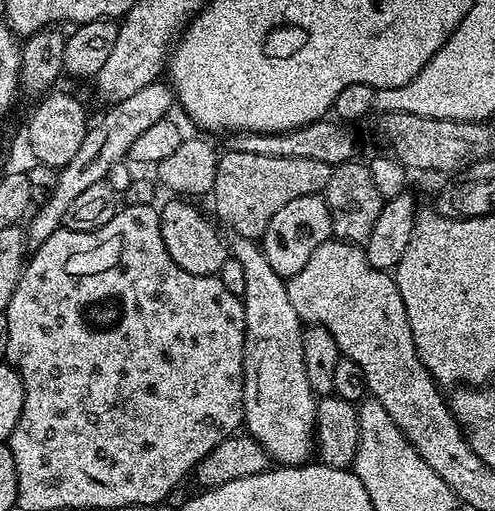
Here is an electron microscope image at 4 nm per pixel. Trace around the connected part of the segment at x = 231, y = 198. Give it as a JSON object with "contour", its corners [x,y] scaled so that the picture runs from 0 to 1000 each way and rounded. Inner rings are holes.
{"contour":[[[457,295],[440,305],[428,376],[432,413],[467,444],[473,460],[527,470],[541,432],[549,432],[582,393],[657,376],[669,333],[655,315],[628,315],[622,307],[525,307],[519,299]]]}

